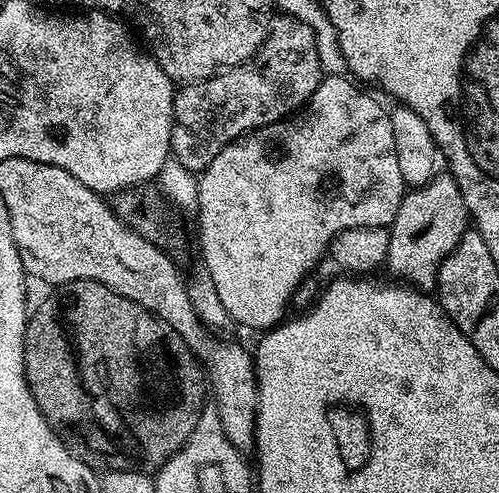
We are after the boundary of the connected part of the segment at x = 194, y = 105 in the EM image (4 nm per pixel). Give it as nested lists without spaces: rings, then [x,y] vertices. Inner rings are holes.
[[[272,16],[271,23],[267,26],[267,37],[255,56],[245,63],[235,65],[232,69],[224,69],[216,73],[214,77],[184,84],[176,92],[170,156],[179,161],[181,167],[185,167],[189,172],[196,175],[203,173],[213,159],[221,154],[222,149],[232,141],[251,133],[254,129],[282,121],[283,118],[290,117],[301,110],[317,91],[324,76],[321,59],[317,55],[314,31],[304,21],[298,21],[296,17]]]

